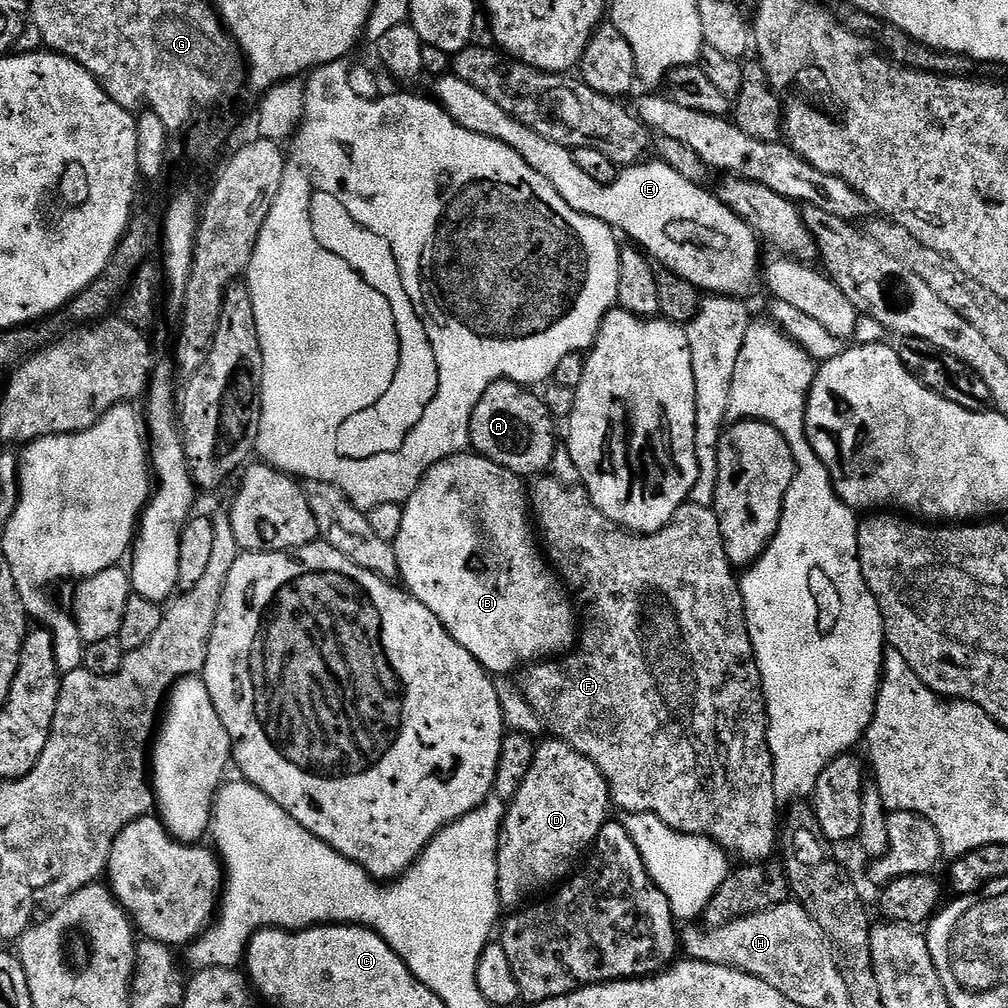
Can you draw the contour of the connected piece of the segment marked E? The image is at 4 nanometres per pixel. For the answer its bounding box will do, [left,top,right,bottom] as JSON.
[434,74,761,298]

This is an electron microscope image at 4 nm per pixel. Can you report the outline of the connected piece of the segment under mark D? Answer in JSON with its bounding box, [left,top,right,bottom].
[496,738,610,910]

